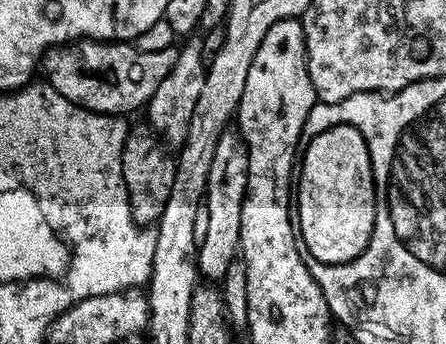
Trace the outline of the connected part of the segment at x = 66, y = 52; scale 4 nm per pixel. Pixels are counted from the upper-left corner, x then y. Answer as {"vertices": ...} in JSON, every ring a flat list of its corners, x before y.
{"vertices":[[81,39,66,45,57,45,55,49,48,50,42,58,42,73,46,76,47,84,58,91,66,99,70,99,72,105,81,105,83,109,89,109,91,113,107,113,109,115,125,115,135,109,143,110,148,101,158,91,162,79,170,75,170,67,178,63,180,49,176,45,166,47,166,51,142,51,135,44,121,43,118,41,89,41]]}

